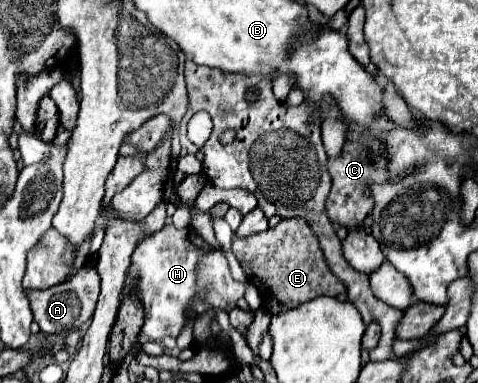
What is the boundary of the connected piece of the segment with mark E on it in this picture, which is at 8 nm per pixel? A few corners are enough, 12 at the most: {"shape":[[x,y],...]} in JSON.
{"shape":[[281,220],[233,254],[269,314],[339,296],[307,220]]}

